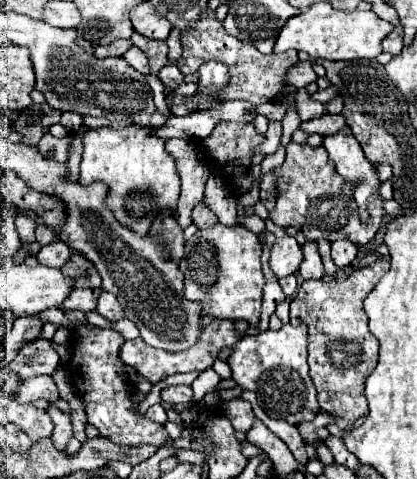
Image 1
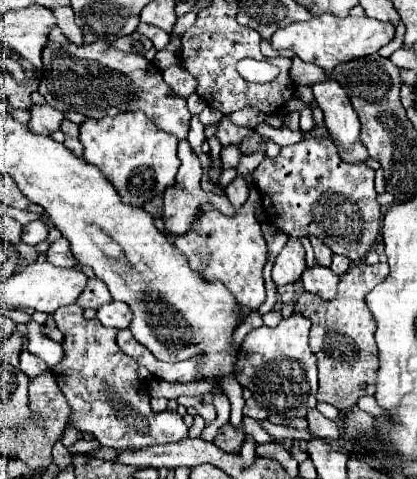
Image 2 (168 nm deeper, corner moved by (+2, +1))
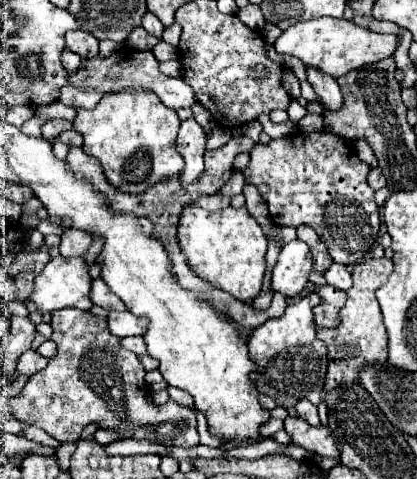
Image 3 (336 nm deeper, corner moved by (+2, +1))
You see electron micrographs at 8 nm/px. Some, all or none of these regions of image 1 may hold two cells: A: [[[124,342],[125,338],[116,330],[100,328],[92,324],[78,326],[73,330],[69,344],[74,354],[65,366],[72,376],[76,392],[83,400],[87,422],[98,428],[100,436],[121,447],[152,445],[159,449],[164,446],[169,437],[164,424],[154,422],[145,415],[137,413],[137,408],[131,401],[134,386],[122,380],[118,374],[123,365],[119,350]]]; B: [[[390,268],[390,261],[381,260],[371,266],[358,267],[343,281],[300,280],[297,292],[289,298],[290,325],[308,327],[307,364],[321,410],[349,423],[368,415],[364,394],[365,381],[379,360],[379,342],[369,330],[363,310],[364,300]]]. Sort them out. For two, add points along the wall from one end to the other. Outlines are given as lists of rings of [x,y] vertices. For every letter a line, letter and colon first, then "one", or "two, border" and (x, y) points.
A: one
B: one

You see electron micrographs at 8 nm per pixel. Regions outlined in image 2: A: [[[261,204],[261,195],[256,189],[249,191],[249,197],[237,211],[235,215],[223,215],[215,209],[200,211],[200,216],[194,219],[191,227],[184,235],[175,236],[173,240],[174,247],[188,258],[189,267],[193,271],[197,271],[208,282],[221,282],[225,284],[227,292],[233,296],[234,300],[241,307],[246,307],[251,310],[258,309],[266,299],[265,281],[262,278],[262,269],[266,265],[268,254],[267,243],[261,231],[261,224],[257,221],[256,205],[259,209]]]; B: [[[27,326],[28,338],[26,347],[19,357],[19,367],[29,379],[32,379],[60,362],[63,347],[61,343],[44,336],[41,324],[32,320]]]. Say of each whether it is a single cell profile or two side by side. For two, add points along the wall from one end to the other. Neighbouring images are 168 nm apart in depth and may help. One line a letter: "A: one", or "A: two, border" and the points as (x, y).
A: one
B: two, border (26, 347), (37, 355), (49, 367)

